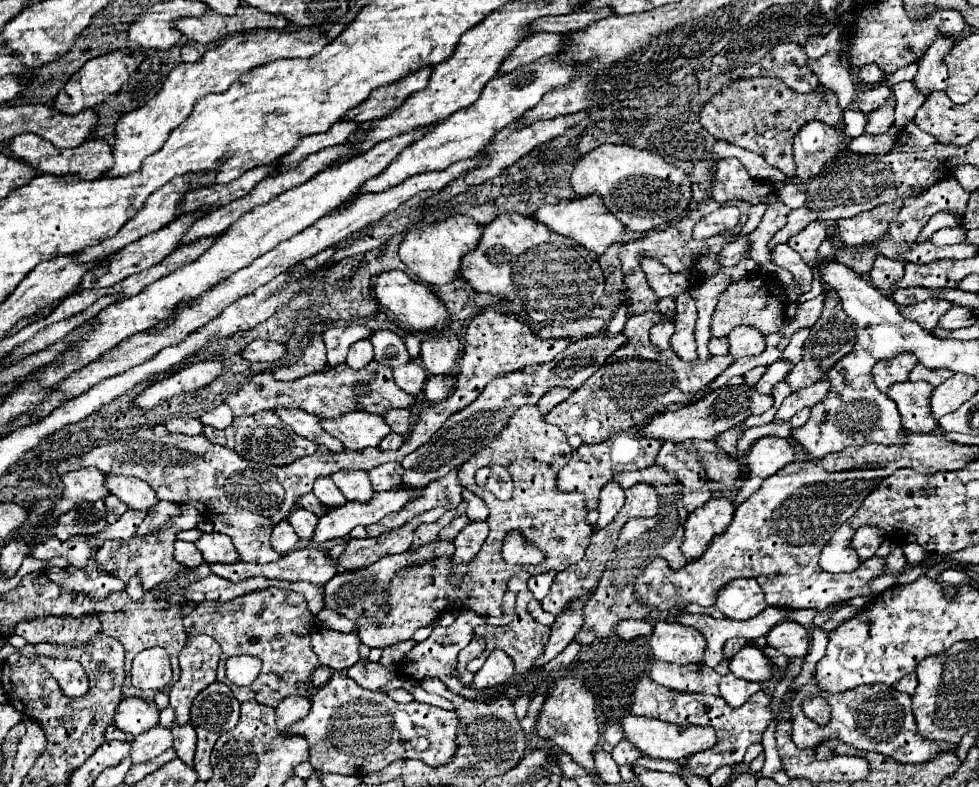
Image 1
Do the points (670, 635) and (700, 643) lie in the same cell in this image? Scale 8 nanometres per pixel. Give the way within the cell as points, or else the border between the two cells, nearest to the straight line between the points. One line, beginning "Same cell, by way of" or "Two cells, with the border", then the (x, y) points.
Same cell, by way of (682, 646)

